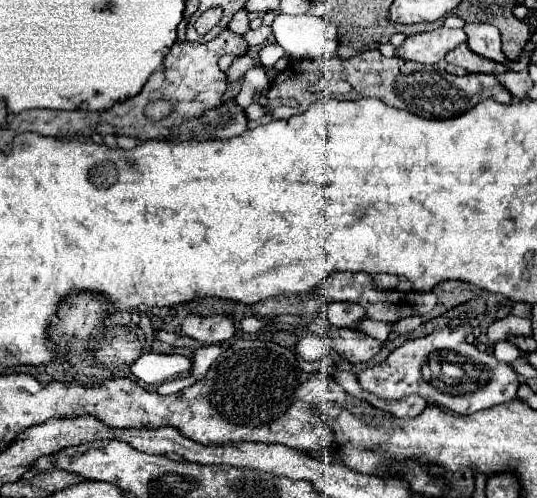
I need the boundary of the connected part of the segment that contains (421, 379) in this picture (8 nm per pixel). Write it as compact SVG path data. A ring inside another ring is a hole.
M458 325L458 327L444 327L438 329L426 337L410 339L402 347L394 349L382 365L366 367L362 373L358 373L358 383L364 391L370 395L382 399L382 401L398 401L408 395L420 395L426 401L432 401L434 405L440 405L456 415L472 415L480 409L488 409L492 405L500 405L504 401L510 401L516 397L516 371L510 363L500 363L492 353L480 353L472 343L466 341L466 335L472 331L472 325Z

